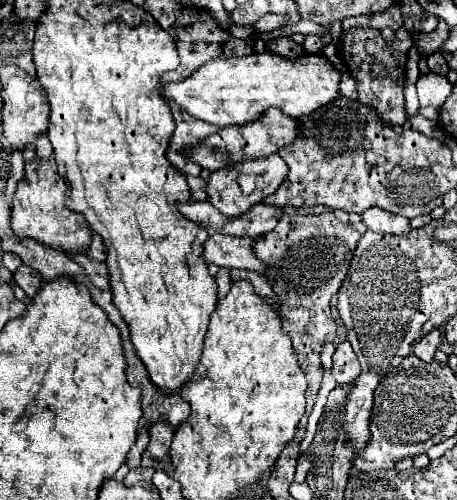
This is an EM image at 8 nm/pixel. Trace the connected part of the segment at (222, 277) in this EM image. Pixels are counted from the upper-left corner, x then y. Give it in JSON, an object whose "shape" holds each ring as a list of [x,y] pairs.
{"shape":[[[219,270],[217,274],[215,274],[215,282],[217,282],[217,296],[219,298],[223,298],[227,292],[229,292],[229,288],[231,288],[231,276],[229,276],[229,270]]]}

